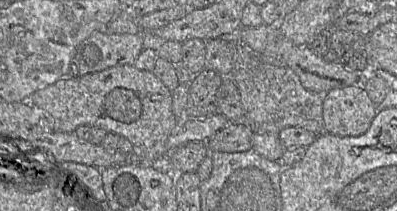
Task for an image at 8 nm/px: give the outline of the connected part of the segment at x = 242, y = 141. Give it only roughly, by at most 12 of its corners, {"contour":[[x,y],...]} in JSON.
{"contour":[[229,123],[206,141],[210,152],[246,152],[254,132]]}

